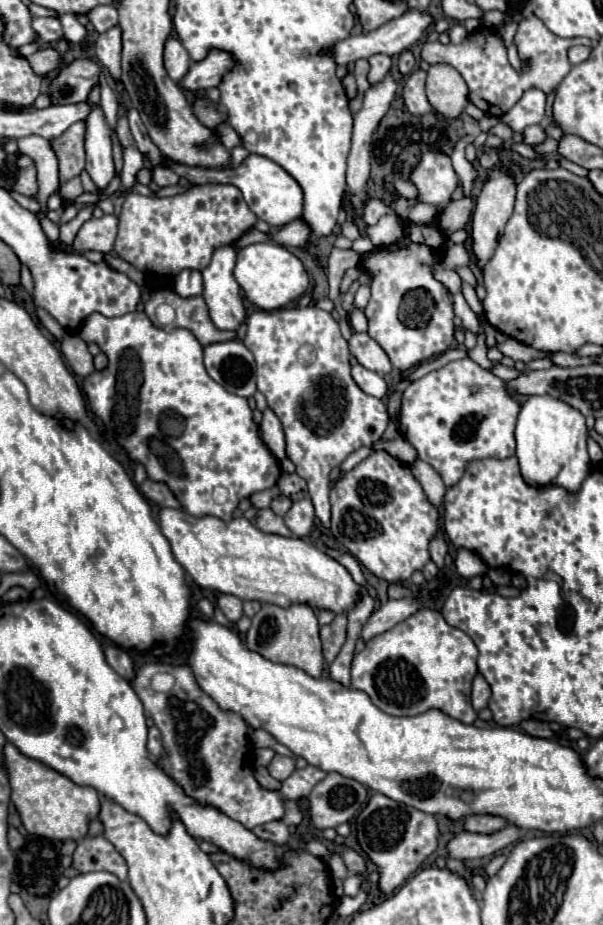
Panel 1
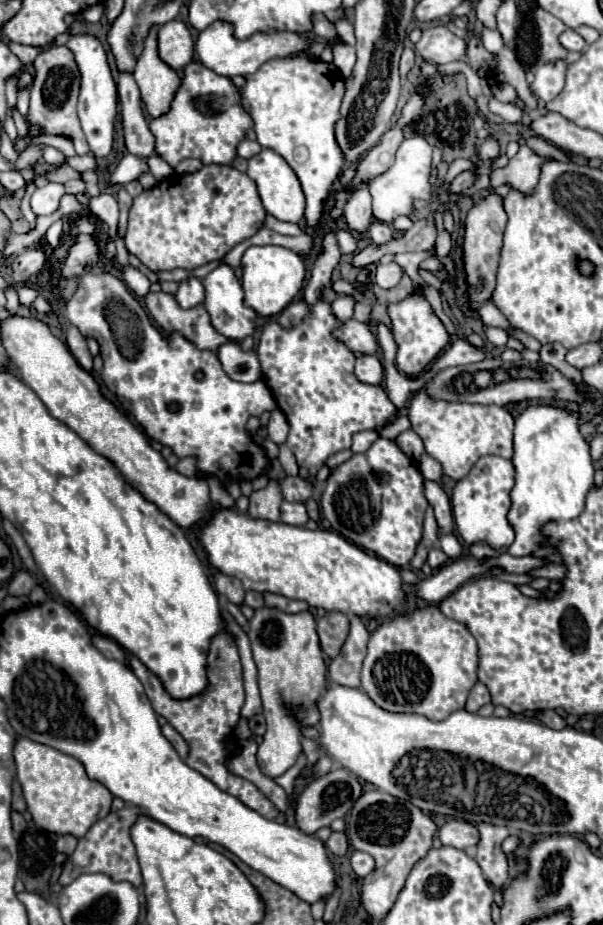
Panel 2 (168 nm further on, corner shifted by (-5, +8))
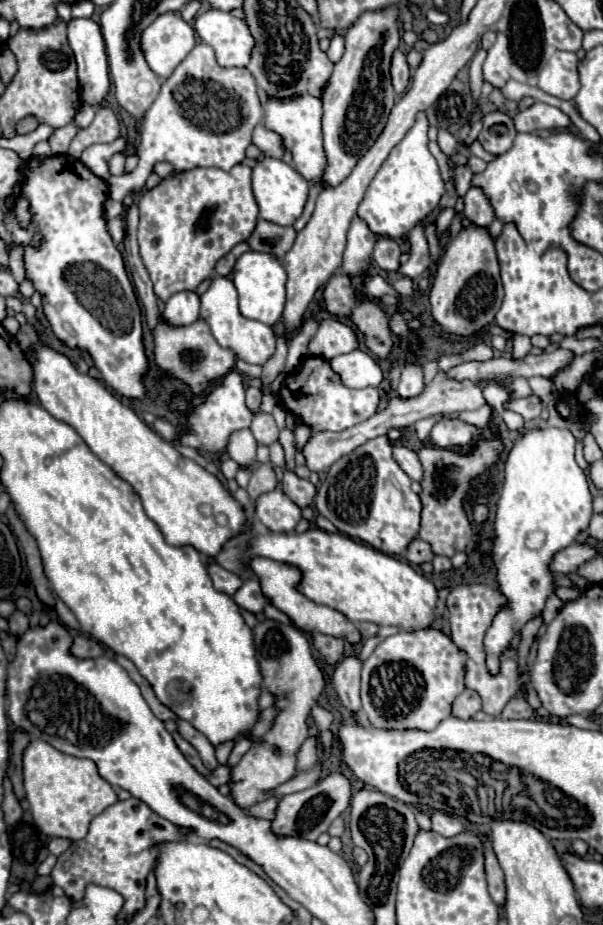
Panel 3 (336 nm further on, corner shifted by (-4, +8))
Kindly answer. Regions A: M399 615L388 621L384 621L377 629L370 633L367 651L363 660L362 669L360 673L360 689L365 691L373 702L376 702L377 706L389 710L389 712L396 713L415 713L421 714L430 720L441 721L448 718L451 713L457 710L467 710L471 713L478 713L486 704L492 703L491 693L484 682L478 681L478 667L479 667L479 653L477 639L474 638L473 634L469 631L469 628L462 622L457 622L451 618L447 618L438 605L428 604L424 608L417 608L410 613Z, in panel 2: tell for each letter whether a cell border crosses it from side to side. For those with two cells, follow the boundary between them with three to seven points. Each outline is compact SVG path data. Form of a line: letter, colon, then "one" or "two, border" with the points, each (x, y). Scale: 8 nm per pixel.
A: two, border (477, 680), (468, 692), (464, 709)

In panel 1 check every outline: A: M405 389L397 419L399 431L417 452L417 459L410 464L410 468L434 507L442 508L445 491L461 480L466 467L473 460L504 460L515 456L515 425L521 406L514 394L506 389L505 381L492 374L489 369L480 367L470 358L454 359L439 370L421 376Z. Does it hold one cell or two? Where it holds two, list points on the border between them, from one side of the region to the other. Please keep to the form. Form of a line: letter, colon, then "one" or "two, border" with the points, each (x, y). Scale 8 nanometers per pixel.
A: two, border (417, 459), (425, 461), (439, 475), (446, 488)

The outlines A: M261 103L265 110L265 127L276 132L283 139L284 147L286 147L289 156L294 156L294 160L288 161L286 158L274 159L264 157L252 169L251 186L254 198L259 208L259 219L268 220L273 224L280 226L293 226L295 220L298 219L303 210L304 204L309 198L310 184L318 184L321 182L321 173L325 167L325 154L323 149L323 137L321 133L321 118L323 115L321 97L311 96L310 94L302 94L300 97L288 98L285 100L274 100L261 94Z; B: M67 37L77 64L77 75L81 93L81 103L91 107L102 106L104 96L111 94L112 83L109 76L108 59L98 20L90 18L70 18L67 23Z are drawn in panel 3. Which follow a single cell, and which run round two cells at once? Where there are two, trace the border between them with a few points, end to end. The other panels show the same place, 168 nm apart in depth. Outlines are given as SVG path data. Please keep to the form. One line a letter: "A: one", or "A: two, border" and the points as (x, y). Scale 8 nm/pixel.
A: two, border (291, 161), (292, 166), (309, 184)
B: one

